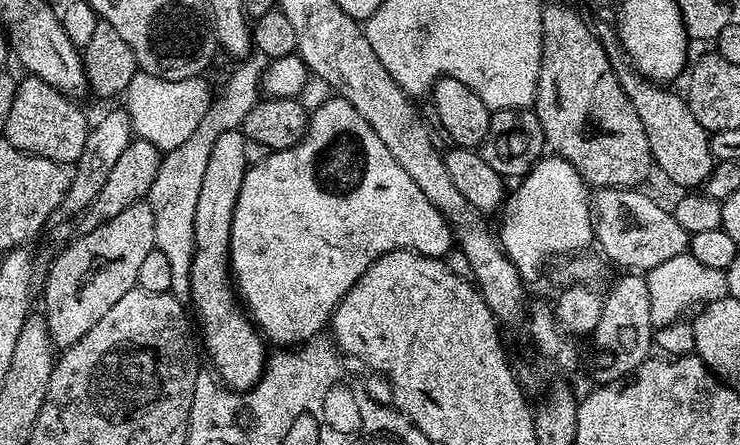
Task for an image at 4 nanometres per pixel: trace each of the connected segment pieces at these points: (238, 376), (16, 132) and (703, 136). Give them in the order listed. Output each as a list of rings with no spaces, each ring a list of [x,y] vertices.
[[[243,131],[223,132],[210,150],[206,172],[202,177],[197,209],[194,210],[193,254],[189,268],[190,304],[196,307],[196,316],[204,327],[204,348],[216,367],[215,375],[232,390],[255,388],[266,371],[265,337],[256,333],[257,325],[250,319],[247,311],[244,313],[236,305],[237,297],[234,292],[232,297],[232,292],[228,289],[232,219],[244,175],[248,173],[249,167]]]
[[[31,74],[25,75],[16,86],[16,97],[10,109],[8,121],[2,129],[3,139],[13,144],[19,152],[31,152],[33,156],[45,156],[50,160],[57,160],[59,164],[75,165],[76,159],[82,154],[82,146],[86,146],[86,138],[90,131],[90,121],[75,108],[63,93],[42,82]]]
[[[648,86],[652,88],[631,89],[632,105],[646,130],[648,145],[652,151],[651,159],[660,166],[661,170],[680,187],[680,190],[696,190],[707,185],[714,169],[714,157],[712,154],[712,142],[710,133],[700,125],[698,118],[688,109],[687,99],[683,95],[667,96],[663,87]]]

